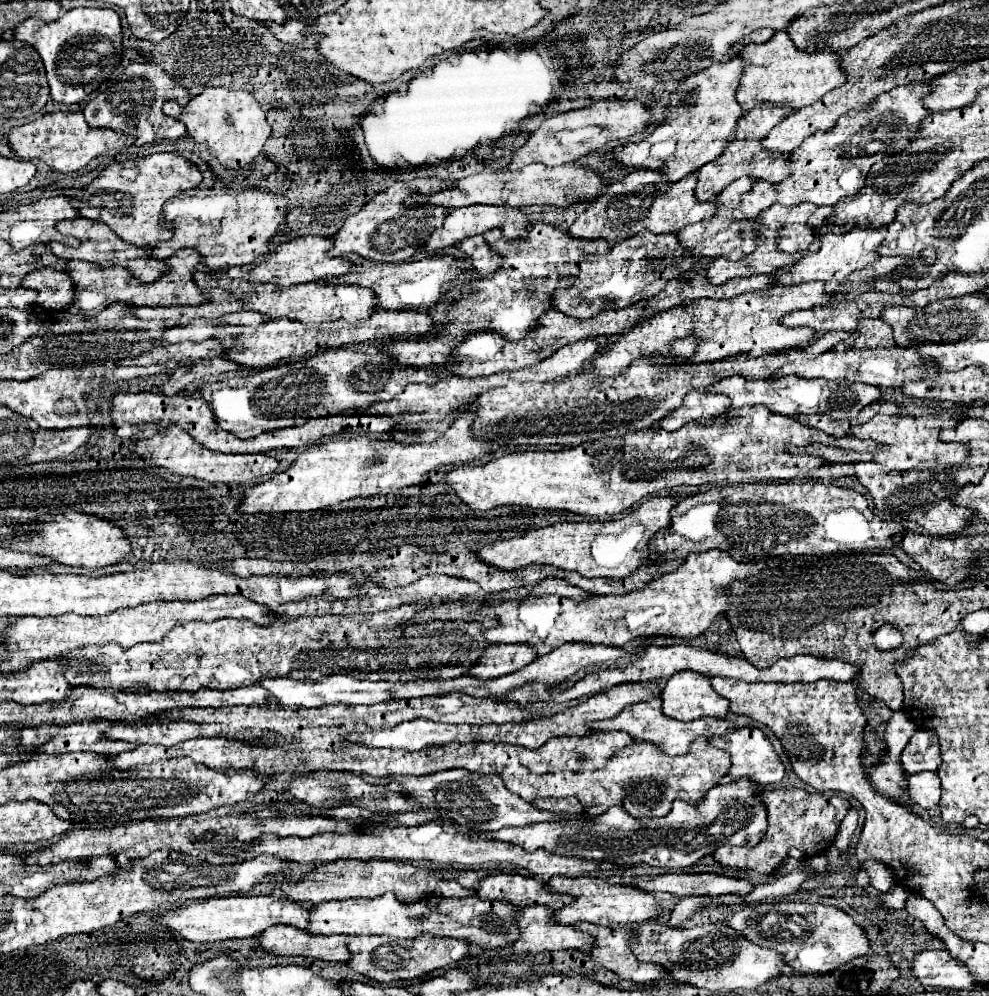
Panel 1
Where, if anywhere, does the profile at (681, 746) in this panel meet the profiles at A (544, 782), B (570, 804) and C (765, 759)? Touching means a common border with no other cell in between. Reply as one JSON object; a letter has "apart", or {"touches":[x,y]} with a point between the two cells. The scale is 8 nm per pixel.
{"A":{"touches":[665,752]},"B":"apart","C":{"touches":[721,734]}}

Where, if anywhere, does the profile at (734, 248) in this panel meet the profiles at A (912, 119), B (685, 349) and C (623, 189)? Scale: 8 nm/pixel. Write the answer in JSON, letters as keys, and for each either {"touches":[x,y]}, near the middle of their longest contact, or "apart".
{"A":{"touches":[740,220]},"B":"apart","C":{"touches":[696,222]}}

